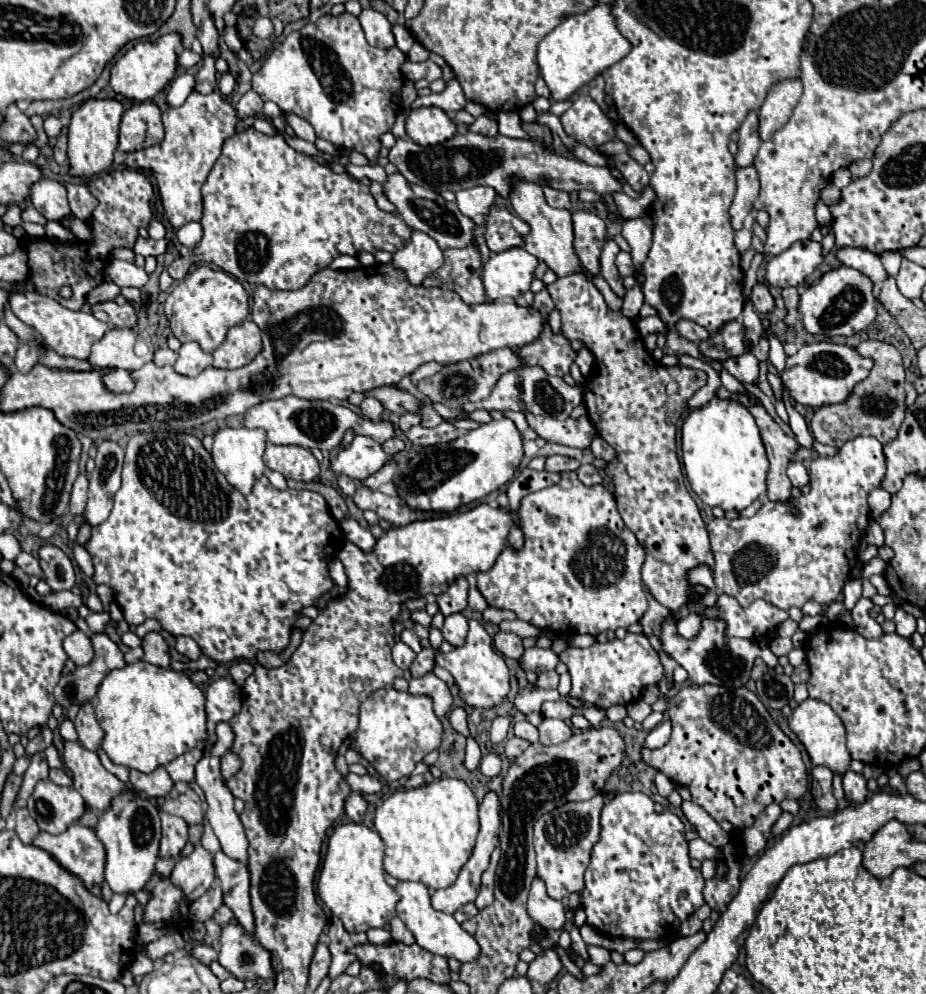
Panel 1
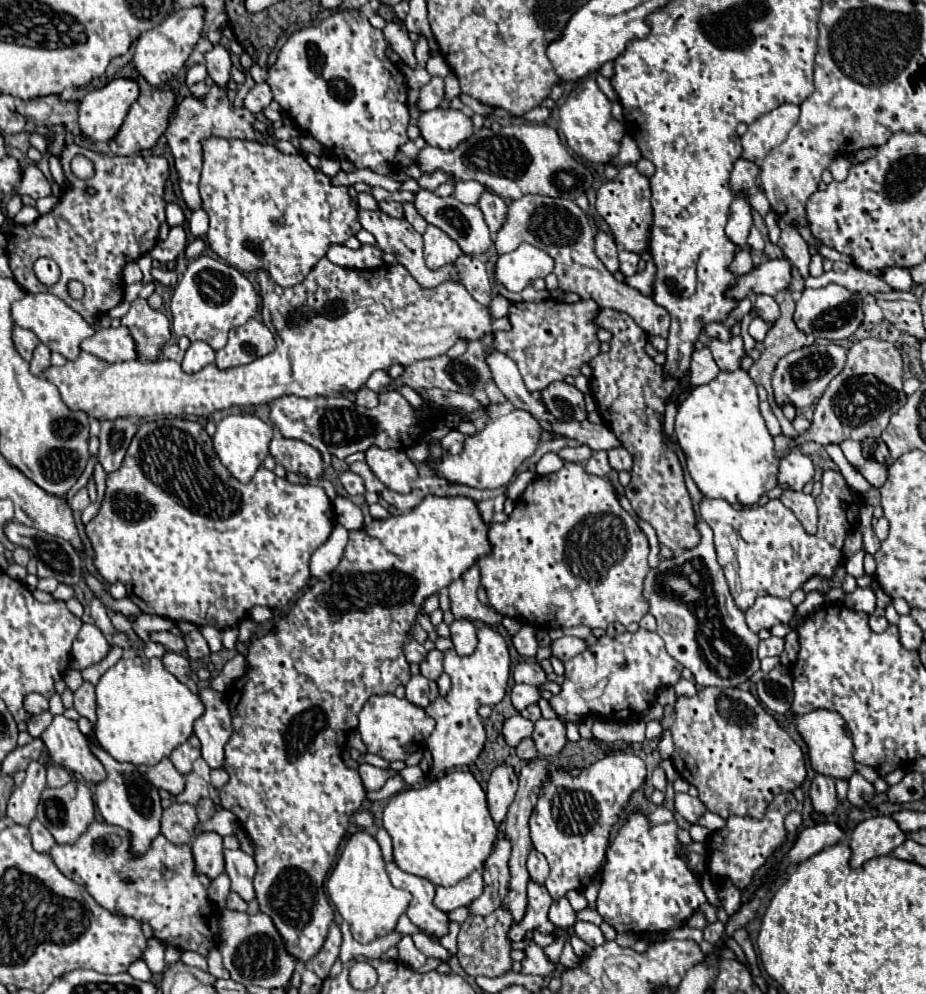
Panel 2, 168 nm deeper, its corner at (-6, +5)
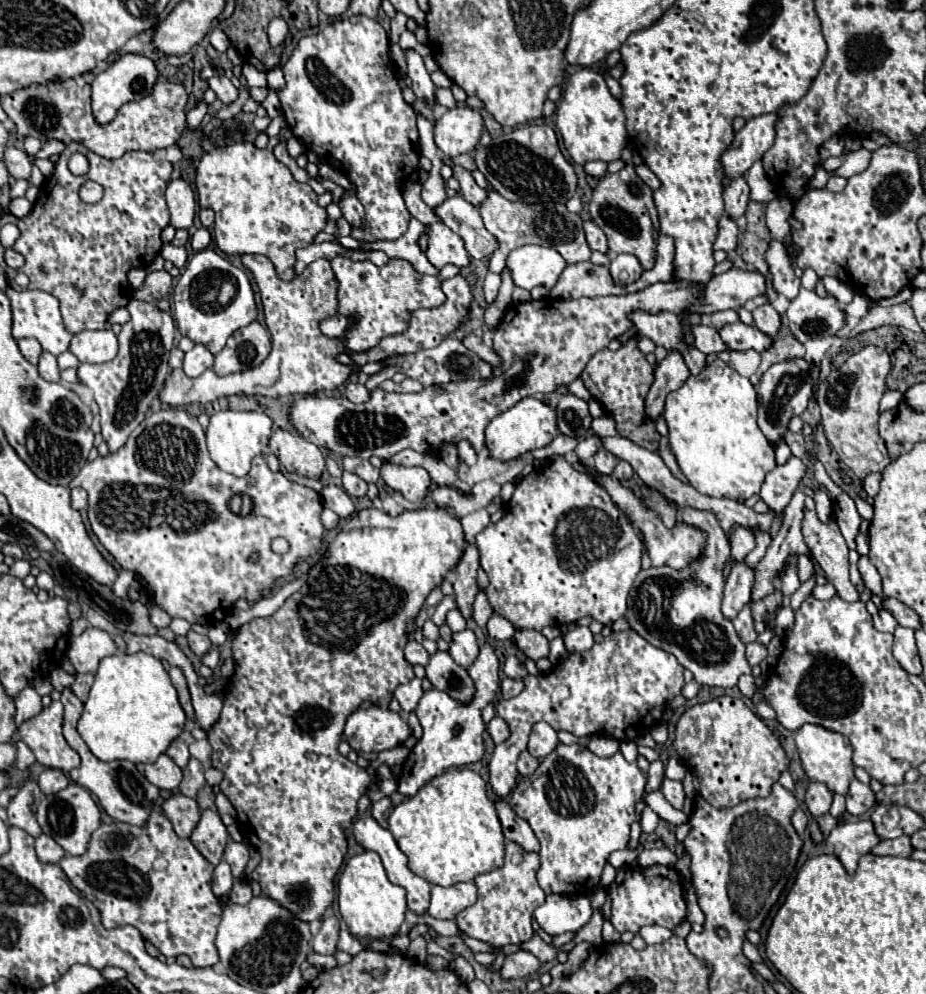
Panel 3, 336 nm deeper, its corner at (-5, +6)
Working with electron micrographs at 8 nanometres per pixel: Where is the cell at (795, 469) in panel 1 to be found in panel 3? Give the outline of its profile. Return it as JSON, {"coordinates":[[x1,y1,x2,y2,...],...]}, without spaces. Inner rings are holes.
{"coordinates":[[793,456,785,466,777,466,765,476,765,482,759,492,761,500,769,506,769,510,783,512,803,476,805,476,805,464,801,462,801,458]]}

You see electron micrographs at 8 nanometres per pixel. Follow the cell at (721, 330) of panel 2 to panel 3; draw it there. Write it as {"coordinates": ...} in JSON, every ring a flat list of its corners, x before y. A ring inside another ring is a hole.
{"coordinates":[[743,322,729,324,719,334,729,350,751,350,753,348,755,352,765,352,773,344,771,336,767,336,767,334,759,332,757,328,751,328]]}

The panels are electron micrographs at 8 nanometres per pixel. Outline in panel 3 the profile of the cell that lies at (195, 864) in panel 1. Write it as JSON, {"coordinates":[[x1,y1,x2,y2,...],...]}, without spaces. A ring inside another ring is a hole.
{"coordinates":[[203,810,199,824,191,834,191,842,211,864,221,862,223,850,229,842,229,834,227,834,225,824,221,822,219,812]]}

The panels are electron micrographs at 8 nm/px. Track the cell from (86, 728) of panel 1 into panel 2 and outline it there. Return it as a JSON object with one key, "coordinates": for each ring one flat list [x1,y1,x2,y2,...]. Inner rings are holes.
{"coordinates":[[82,683,82,687,74,693,74,709,86,717,90,723,96,723,96,695,94,695,94,685]]}

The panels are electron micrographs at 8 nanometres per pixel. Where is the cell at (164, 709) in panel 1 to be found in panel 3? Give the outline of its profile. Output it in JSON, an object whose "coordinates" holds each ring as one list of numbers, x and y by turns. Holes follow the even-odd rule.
{"coordinates":[[113,654,101,660,77,732,101,762,155,762,181,734,185,712,161,660,151,654]]}

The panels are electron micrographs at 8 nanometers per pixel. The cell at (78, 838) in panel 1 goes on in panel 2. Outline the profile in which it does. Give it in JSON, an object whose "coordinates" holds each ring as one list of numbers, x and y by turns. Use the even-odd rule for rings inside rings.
{"coordinates":[[94,821,76,843,56,843,50,849,50,857,66,877,82,885,102,907,112,913,122,913,126,917,150,923,154,935,164,943,182,951,198,951,202,955,216,947,220,941,220,931,218,915,208,903,210,879,194,873,190,847,172,845,164,835,158,835,142,859,132,859,128,849,130,843,126,831,104,821],[164,867,174,871,172,879,162,877]]}

